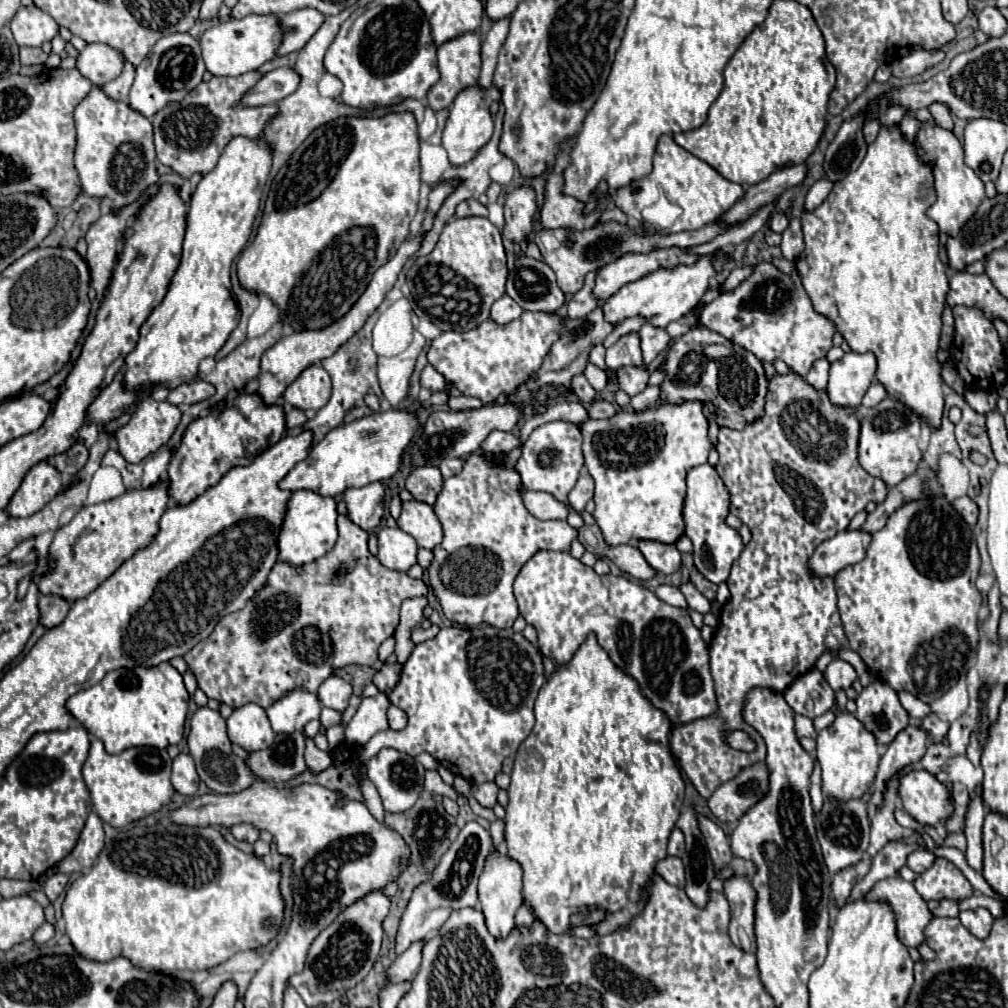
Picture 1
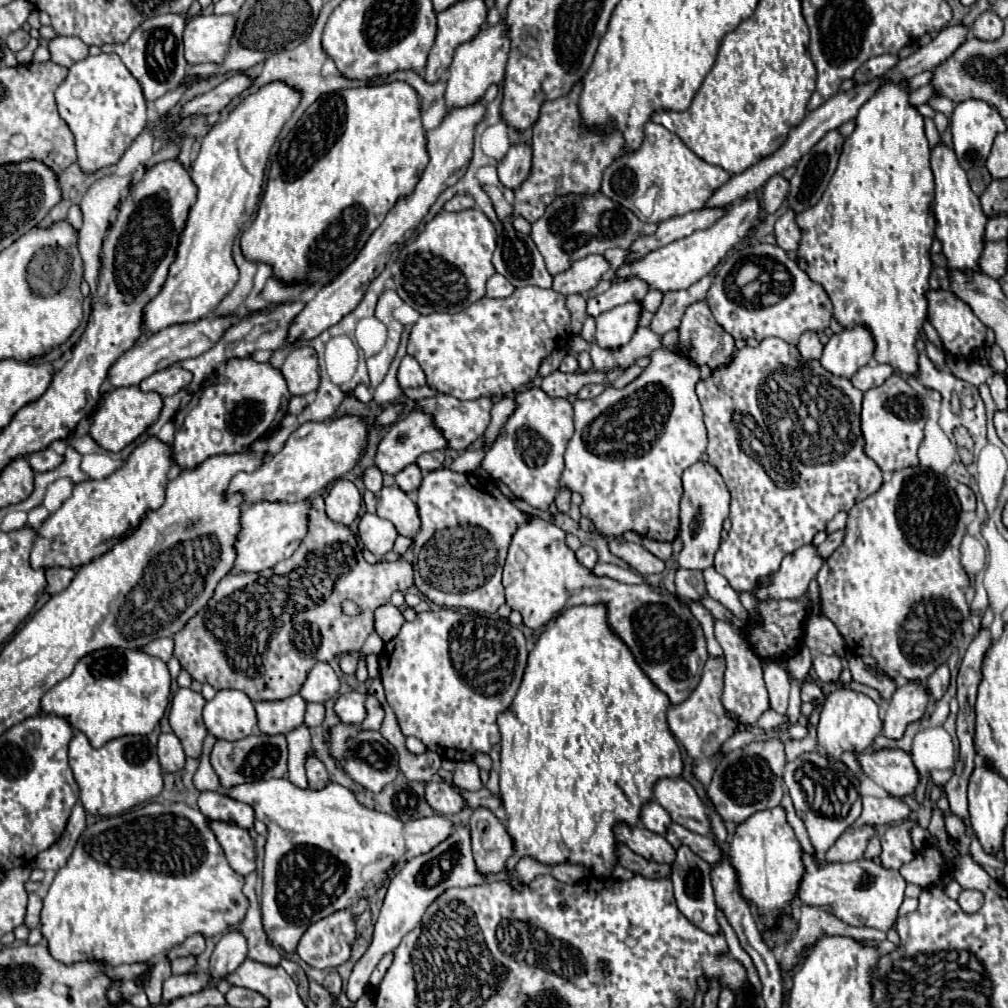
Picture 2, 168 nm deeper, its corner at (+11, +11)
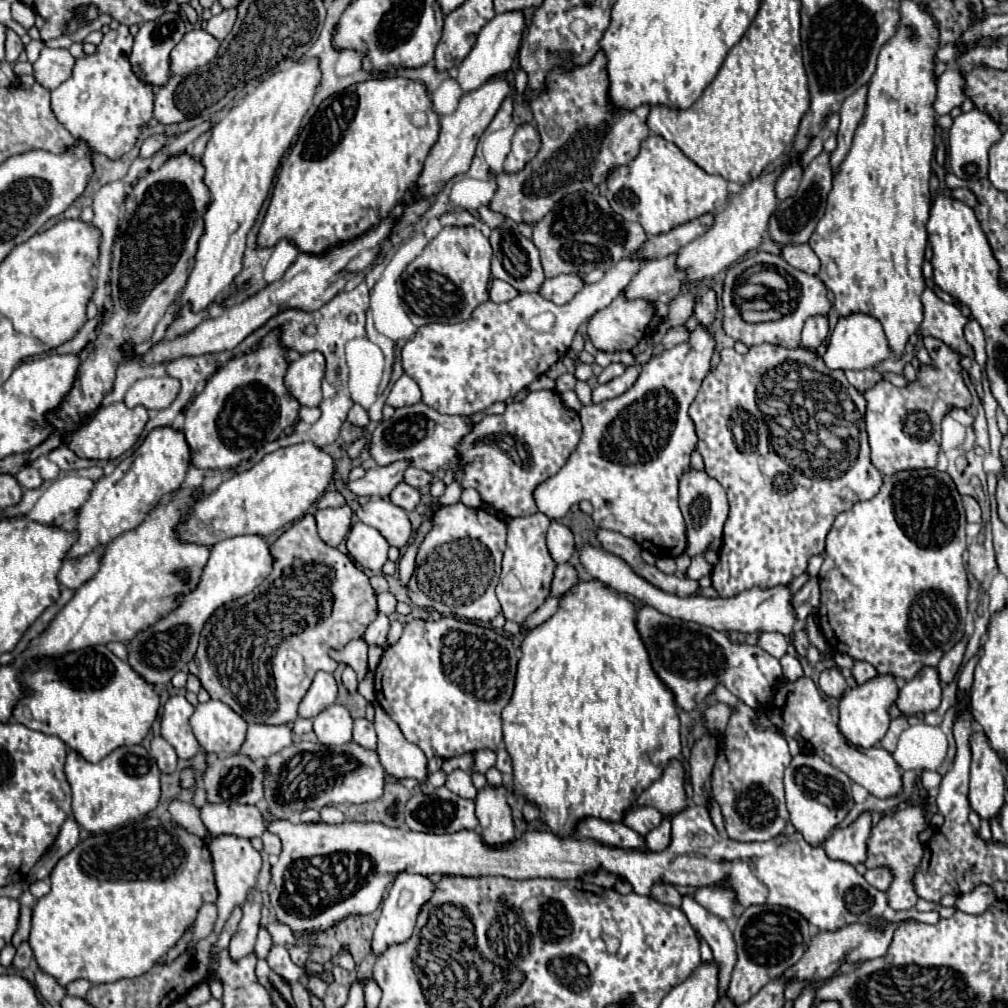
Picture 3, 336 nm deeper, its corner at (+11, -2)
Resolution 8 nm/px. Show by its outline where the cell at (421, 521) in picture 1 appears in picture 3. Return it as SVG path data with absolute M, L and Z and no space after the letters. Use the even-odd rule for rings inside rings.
M371 498L355 514L363 524L377 528L389 546L403 548L411 536L411 522L405 510L391 504L387 498Z

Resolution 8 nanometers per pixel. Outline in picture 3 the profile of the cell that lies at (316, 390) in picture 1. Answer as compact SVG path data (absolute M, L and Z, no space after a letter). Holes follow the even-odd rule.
M317 350L307 352L299 360L289 364L285 384L301 406L319 406L319 402L323 400L321 396L323 374L325 374L323 354L319 354Z

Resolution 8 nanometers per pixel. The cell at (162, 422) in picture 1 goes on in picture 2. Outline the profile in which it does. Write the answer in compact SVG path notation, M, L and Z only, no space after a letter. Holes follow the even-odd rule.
M139 387L113 389L105 397L105 407L95 413L89 433L97 441L97 445L101 445L107 451L117 453L123 447L127 447L129 443L133 443L141 433L145 433L157 421L161 409L163 409L163 397L159 393L153 393L153 391L145 393Z

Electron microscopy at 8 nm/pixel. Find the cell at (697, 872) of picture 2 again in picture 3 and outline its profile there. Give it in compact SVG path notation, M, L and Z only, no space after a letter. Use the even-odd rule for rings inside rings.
M691 894L683 896L683 904L681 910L685 912L685 916L689 918L691 926L707 940L707 944L713 950L715 962L719 964L721 972L719 972L719 994L725 994L729 980L731 980L731 972L733 966L737 962L737 954L735 954L735 942L733 942L733 934L729 930L729 926L713 916L711 912L707 912L701 904L697 904L693 900Z

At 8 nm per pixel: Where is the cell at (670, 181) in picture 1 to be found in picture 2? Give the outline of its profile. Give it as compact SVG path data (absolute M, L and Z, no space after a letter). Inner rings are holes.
M649 121L645 125L643 145L633 153L619 155L603 171L601 193L611 201L631 209L641 221L659 223L675 215L685 215L689 211L703 209L705 203L711 199L711 193L725 185L729 177L731 175L721 167L709 165L707 161L699 159L675 133L667 131L663 125Z

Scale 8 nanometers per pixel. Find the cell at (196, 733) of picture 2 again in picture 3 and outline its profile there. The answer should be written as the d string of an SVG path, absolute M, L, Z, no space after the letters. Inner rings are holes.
M171 696L163 704L161 736L175 748L177 756L183 760L193 758L199 750L199 742L189 726L193 710L195 708L185 700L185 696Z

